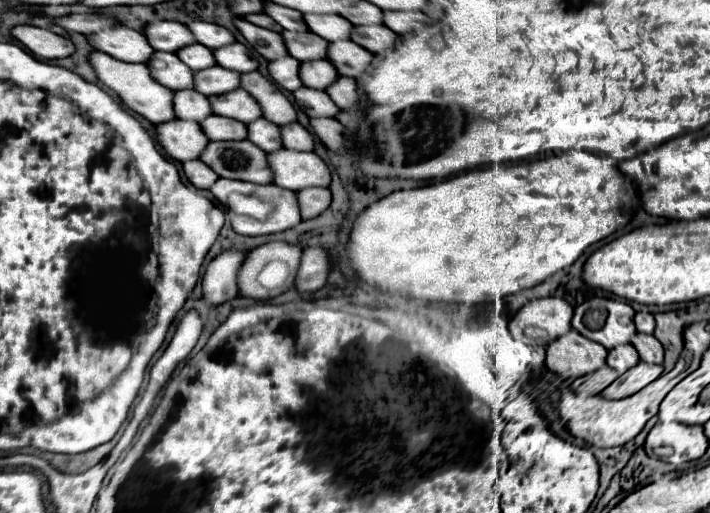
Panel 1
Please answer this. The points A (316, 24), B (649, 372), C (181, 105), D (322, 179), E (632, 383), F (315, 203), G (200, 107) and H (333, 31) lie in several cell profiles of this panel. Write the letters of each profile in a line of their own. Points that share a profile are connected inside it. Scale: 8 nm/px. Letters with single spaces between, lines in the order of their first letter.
A H
B E
C G
D
F

